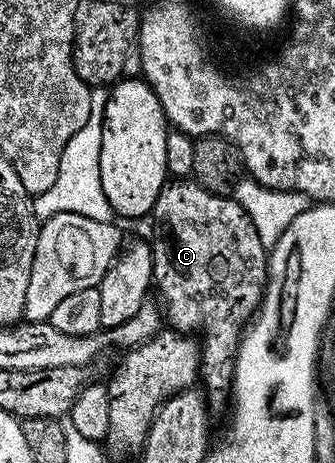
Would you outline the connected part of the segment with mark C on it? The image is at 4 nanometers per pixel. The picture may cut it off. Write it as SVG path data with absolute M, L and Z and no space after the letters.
M190 177L171 178L167 182L156 197L153 219L153 286L162 294L165 322L183 333L199 331L202 334L198 373L200 383L203 383L204 398L211 408L222 407L225 403L227 406L234 385L234 358L238 356L238 342L256 314L252 309L252 301L256 301L257 306L261 305L262 295L266 291L268 249L260 241L260 233L256 233L252 217L248 217L246 210L235 199L212 193Z

